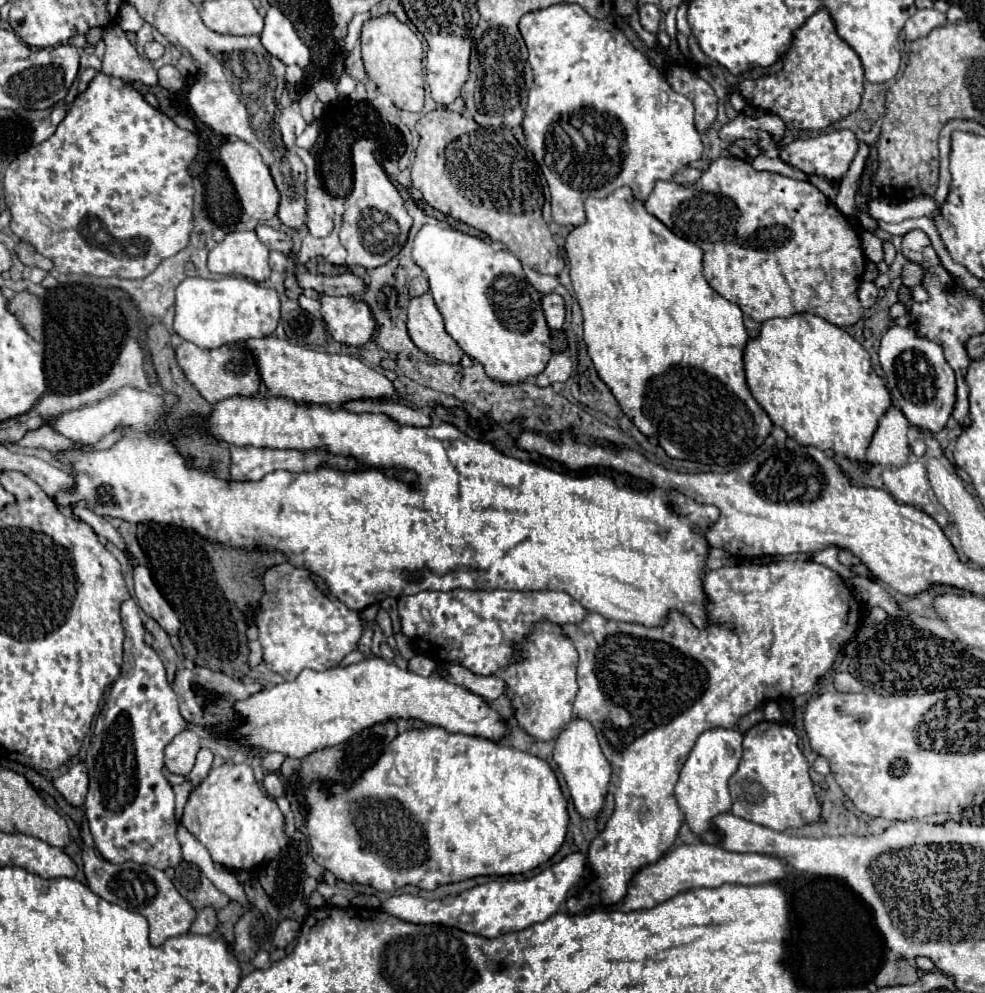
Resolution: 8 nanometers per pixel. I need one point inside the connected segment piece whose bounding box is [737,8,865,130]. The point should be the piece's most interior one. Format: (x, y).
(821, 82)

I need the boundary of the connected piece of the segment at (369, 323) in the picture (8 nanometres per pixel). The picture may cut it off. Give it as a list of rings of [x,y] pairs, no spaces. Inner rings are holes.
[[[321,296],[321,316],[327,324],[327,332],[339,344],[363,348],[375,332],[371,310],[363,300],[351,296]]]

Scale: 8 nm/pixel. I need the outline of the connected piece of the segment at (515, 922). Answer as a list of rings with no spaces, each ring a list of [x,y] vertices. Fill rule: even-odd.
[[[569,854],[561,862],[521,882],[495,880],[495,882],[475,886],[455,896],[445,896],[441,900],[425,900],[413,894],[399,894],[399,896],[391,896],[383,900],[381,908],[387,914],[399,920],[411,922],[411,924],[447,924],[469,934],[497,938],[507,932],[519,932],[523,928],[529,928],[531,924],[543,922],[547,920],[547,916],[553,916],[555,912],[559,912],[569,892],[577,886],[577,882],[583,878],[585,872],[587,872],[585,854]]]

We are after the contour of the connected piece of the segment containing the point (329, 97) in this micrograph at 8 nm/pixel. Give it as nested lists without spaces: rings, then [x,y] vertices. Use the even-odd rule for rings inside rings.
[[[321,79],[319,81],[313,82],[311,85],[311,90],[317,94],[317,98],[327,106],[331,102],[337,100],[337,92],[335,92],[335,86],[331,84],[330,80]]]

